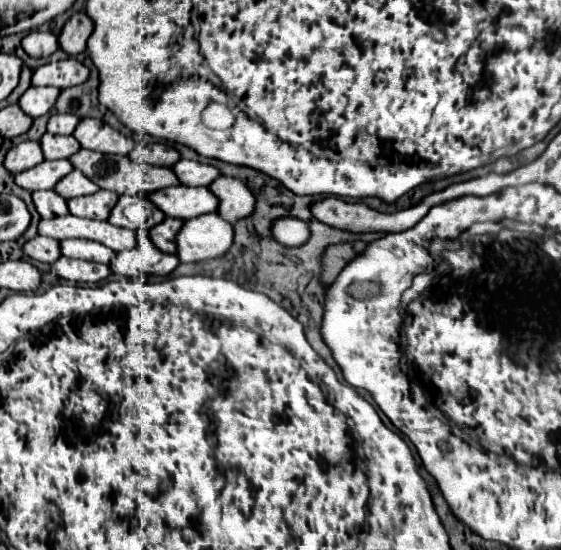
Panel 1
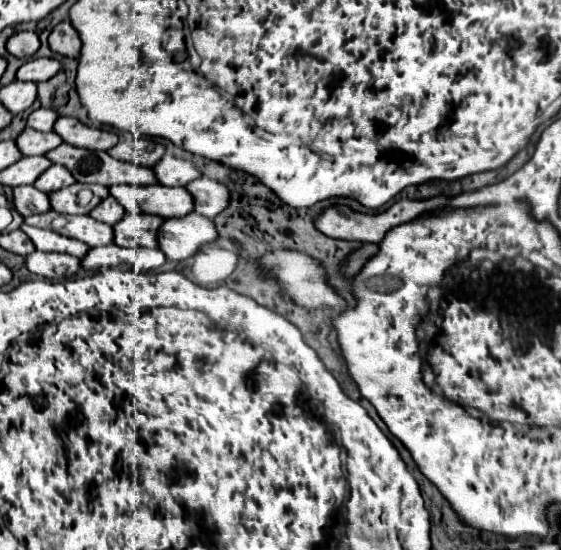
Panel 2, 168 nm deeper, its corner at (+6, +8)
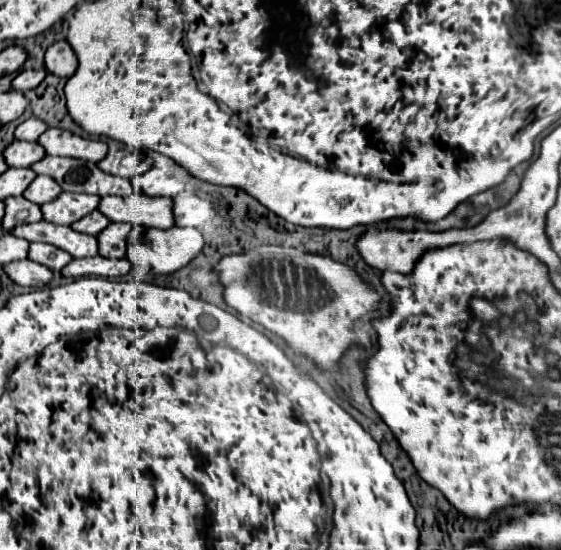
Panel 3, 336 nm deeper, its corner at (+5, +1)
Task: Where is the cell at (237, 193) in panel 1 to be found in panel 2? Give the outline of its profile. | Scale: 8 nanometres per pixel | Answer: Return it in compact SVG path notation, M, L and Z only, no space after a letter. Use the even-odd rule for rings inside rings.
M196 178L194 182L186 184L186 190L190 190L194 198L194 212L206 218L214 218L216 214L220 214L230 200L228 188L210 178Z

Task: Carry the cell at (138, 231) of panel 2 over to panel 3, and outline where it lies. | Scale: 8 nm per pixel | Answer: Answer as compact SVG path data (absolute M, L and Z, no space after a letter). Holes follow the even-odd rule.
M111 223L107 229L103 229L97 235L99 253L111 259L127 257L125 253L127 253L127 239L129 239L131 229L133 229L131 223Z

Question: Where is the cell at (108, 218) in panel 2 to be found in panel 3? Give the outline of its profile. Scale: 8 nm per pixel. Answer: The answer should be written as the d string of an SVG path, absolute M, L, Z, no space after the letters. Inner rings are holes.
M93 211L93 213L89 213L87 217L83 217L83 219L79 219L79 221L75 221L71 227L75 229L75 231L81 231L81 233L89 233L89 235L99 235L107 225L109 225L111 221L107 219L107 217L103 217L103 213L99 213L99 211Z

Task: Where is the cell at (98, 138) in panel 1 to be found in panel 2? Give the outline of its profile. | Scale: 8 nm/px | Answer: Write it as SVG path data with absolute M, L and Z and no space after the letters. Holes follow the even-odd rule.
M58 118L54 124L54 132L66 144L86 150L110 150L118 142L118 136L114 132L84 126L76 118Z

